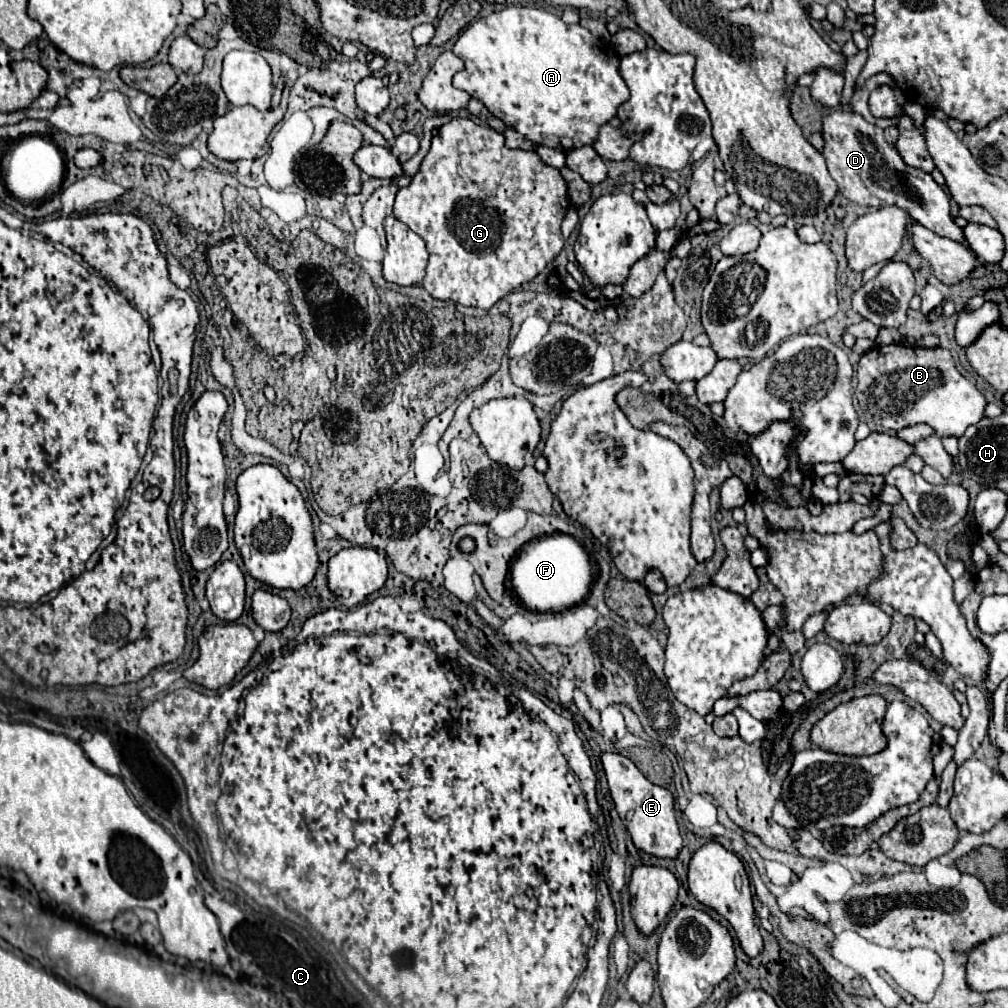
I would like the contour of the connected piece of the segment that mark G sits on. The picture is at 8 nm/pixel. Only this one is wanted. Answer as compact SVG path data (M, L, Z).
M455 117L437 129L413 181L399 189L393 215L427 243L429 263L423 287L433 299L491 309L511 289L529 283L563 249L561 221L569 209L567 185L559 169L541 163L535 151L509 149L503 133Z

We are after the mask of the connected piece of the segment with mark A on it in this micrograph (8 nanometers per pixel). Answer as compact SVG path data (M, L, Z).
M505 7L501 11L495 11L491 13L489 17L483 17L483 19L477 19L473 21L461 35L459 39L455 41L453 45L453 53L463 59L465 67L453 77L453 85L457 89L463 89L467 91L471 97L479 99L495 117L499 117L505 125L517 129L521 135L525 135L527 139L531 139L533 143L537 145L547 145L547 147L553 147L553 149L559 149L559 151L571 151L575 149L577 145L591 145L597 137L597 131L599 131L599 125L611 121L617 113L617 107L627 101L629 97L629 89L623 81L623 77L619 75L619 55L615 55L615 51L605 45L601 39L593 37L587 29L583 29L581 25L567 25L561 21L561 17L549 13L549 11L543 11L543 9L537 9L537 7Z

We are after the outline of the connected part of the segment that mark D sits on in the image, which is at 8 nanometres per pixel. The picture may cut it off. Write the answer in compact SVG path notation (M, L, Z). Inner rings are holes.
M837 109L825 115L823 137L825 137L823 157L827 159L827 169L831 177L835 175L833 179L839 187L839 193L845 195L849 201L865 207L879 207L881 201L879 193L891 193L891 205L905 209L913 221L921 223L923 227L931 229L941 237L949 237L957 243L965 243L963 229L955 225L949 213L949 195L935 183L935 179L929 173L909 167L897 153L895 145L889 145L885 141L881 127L867 123L861 115L853 111Z

